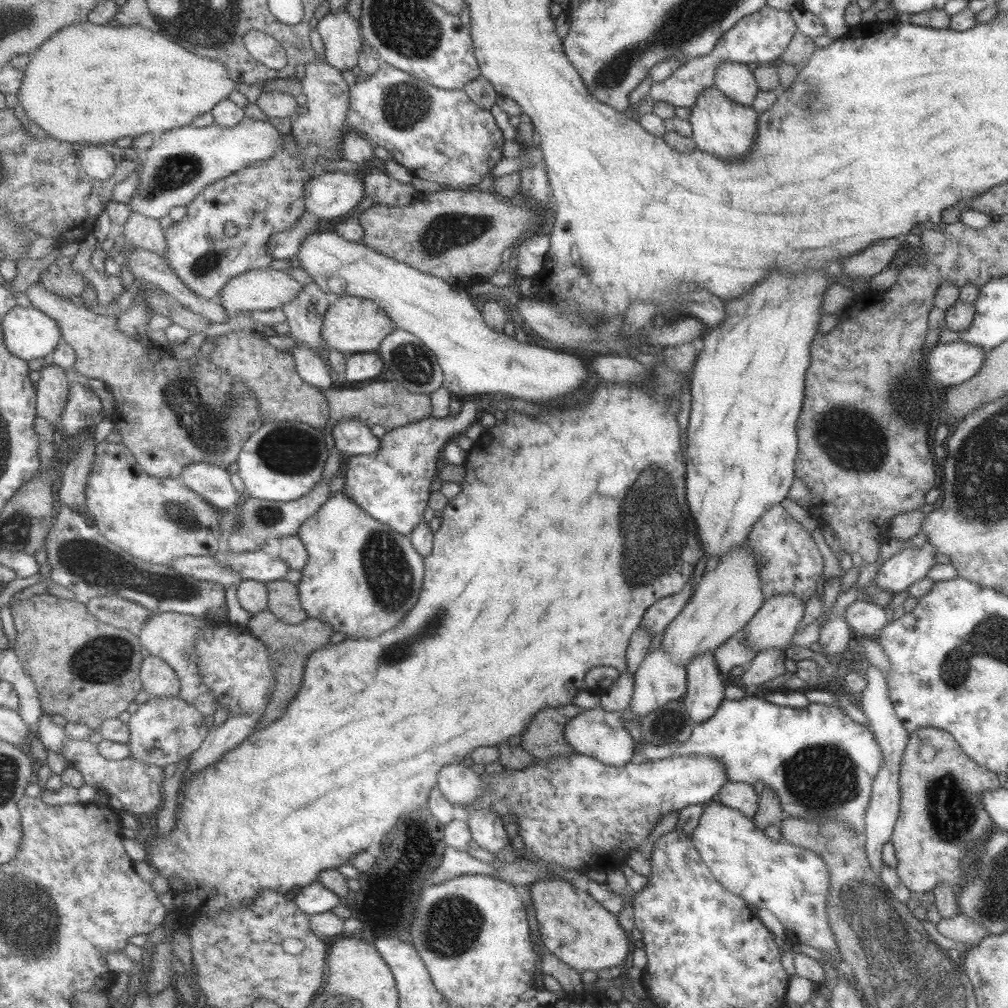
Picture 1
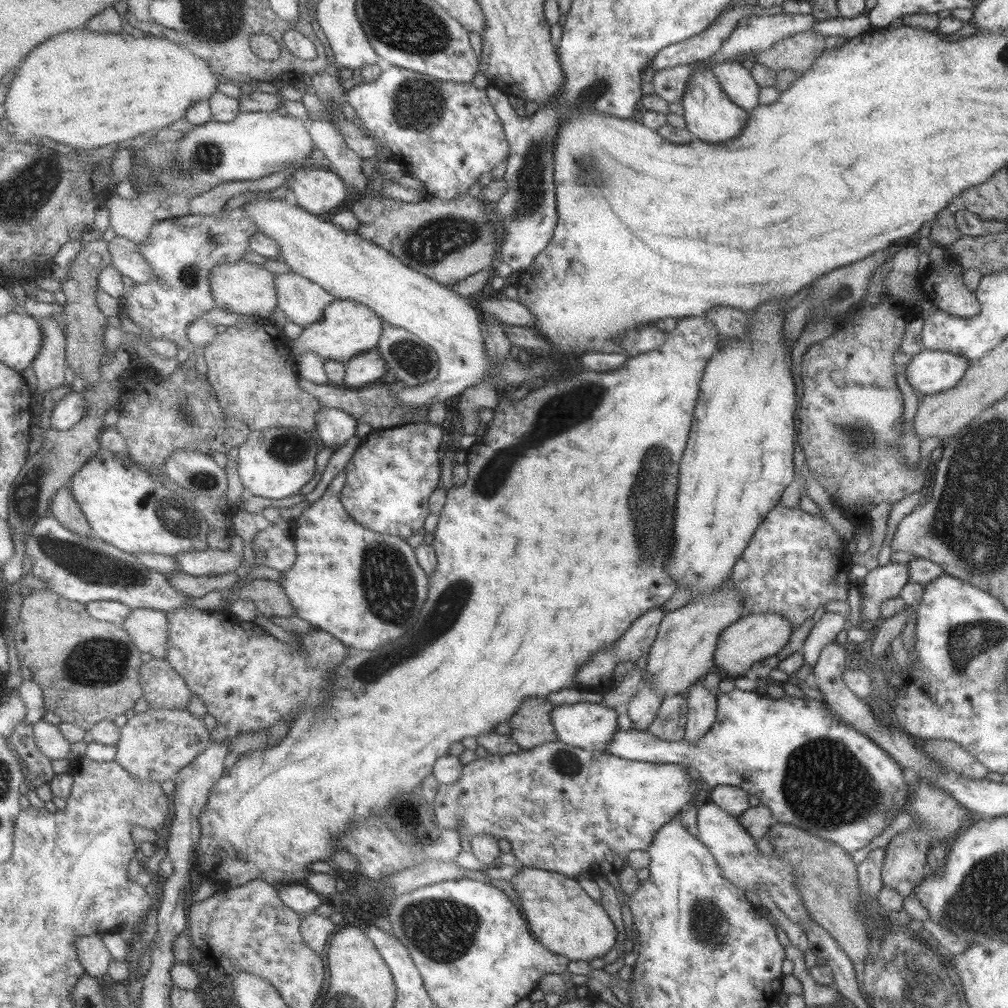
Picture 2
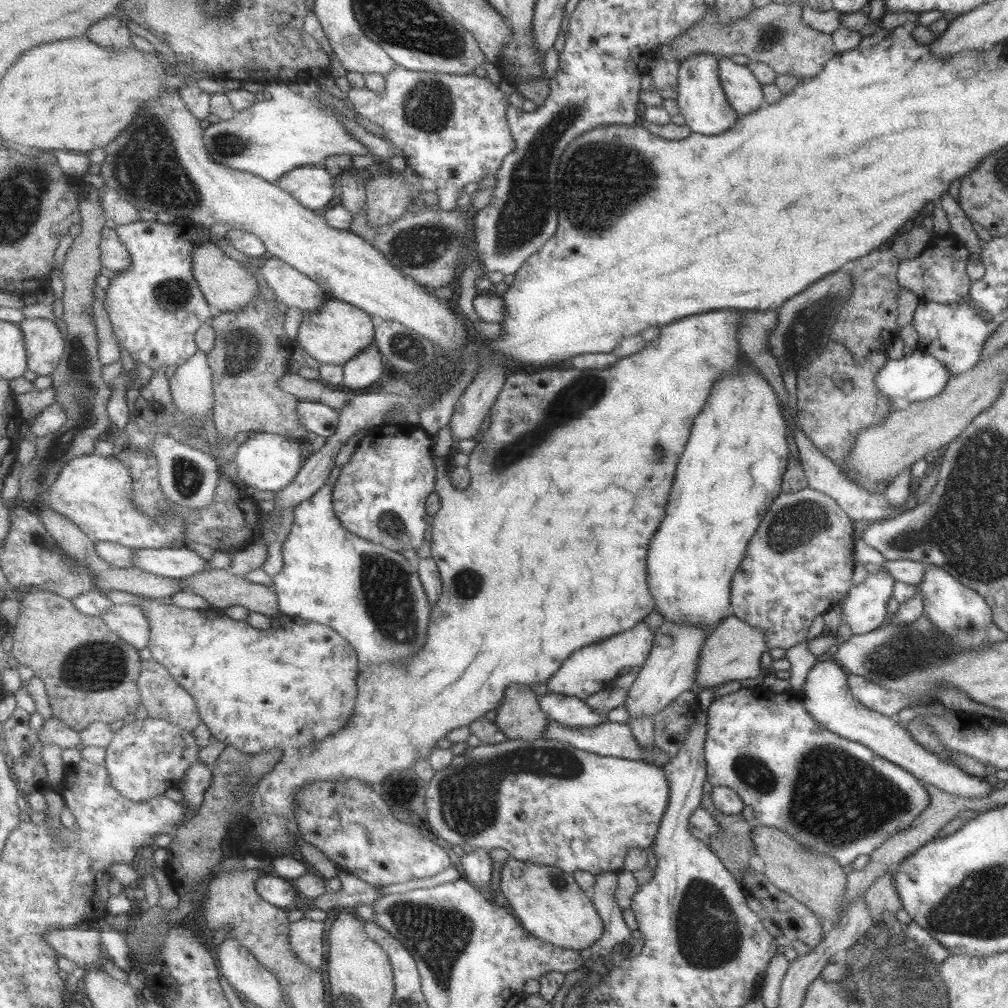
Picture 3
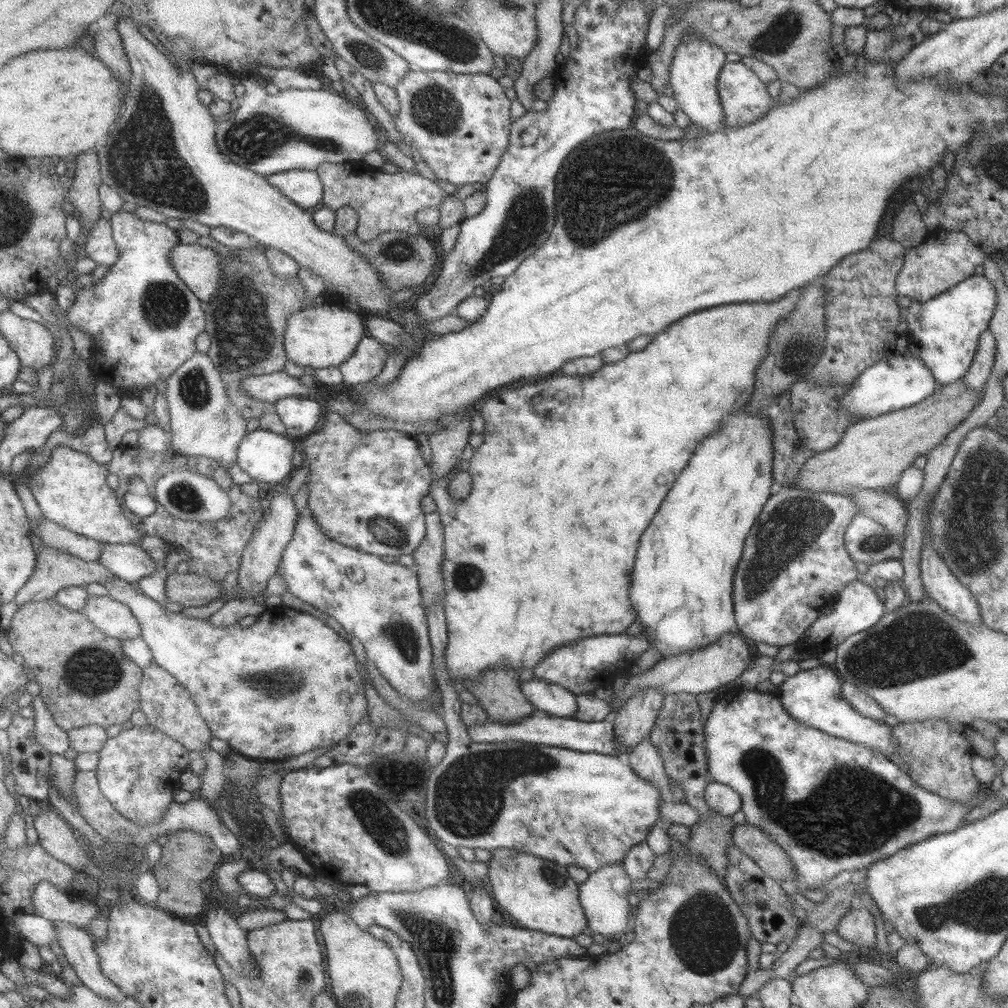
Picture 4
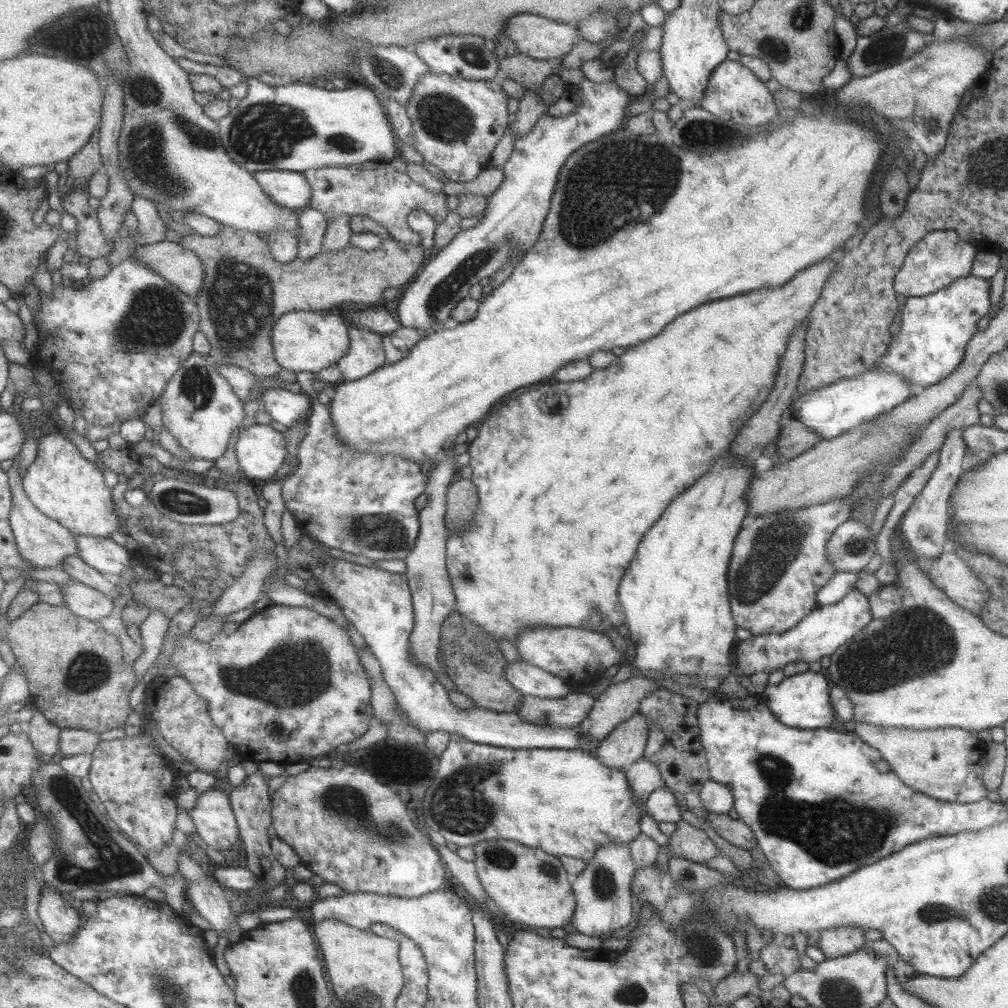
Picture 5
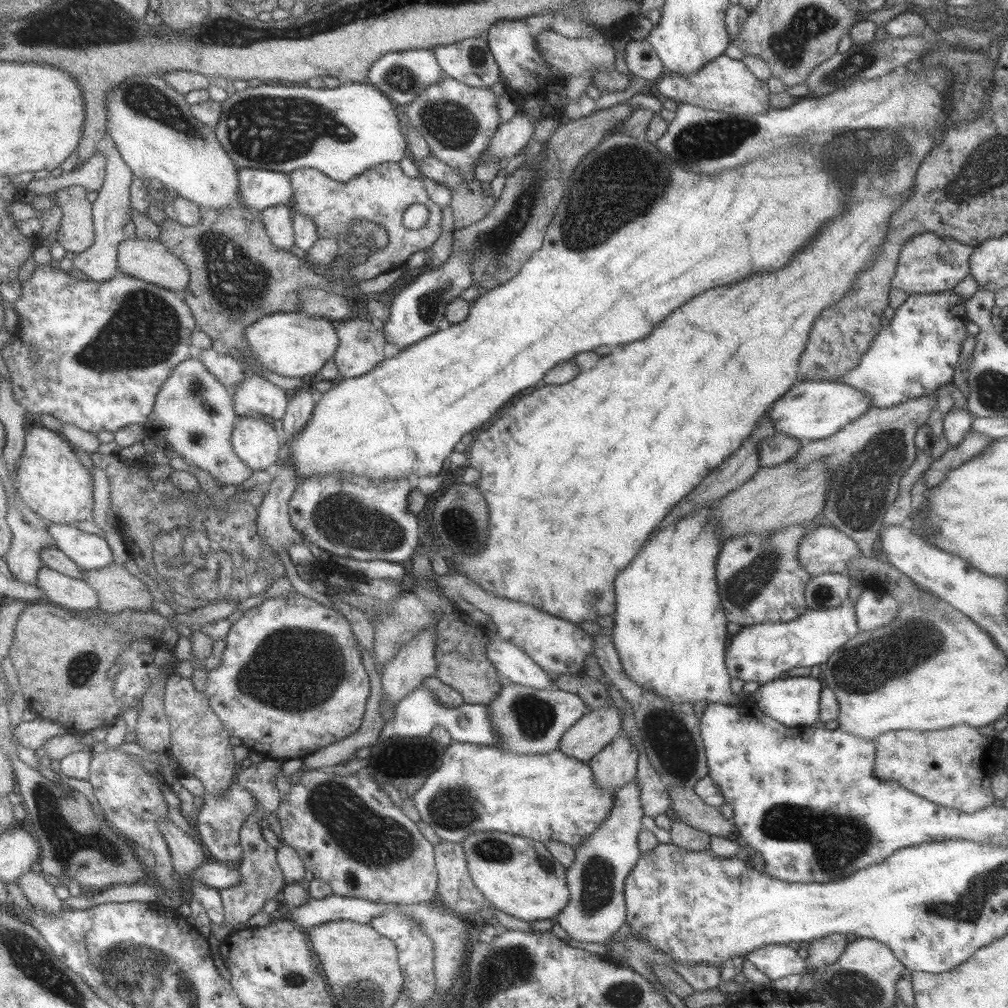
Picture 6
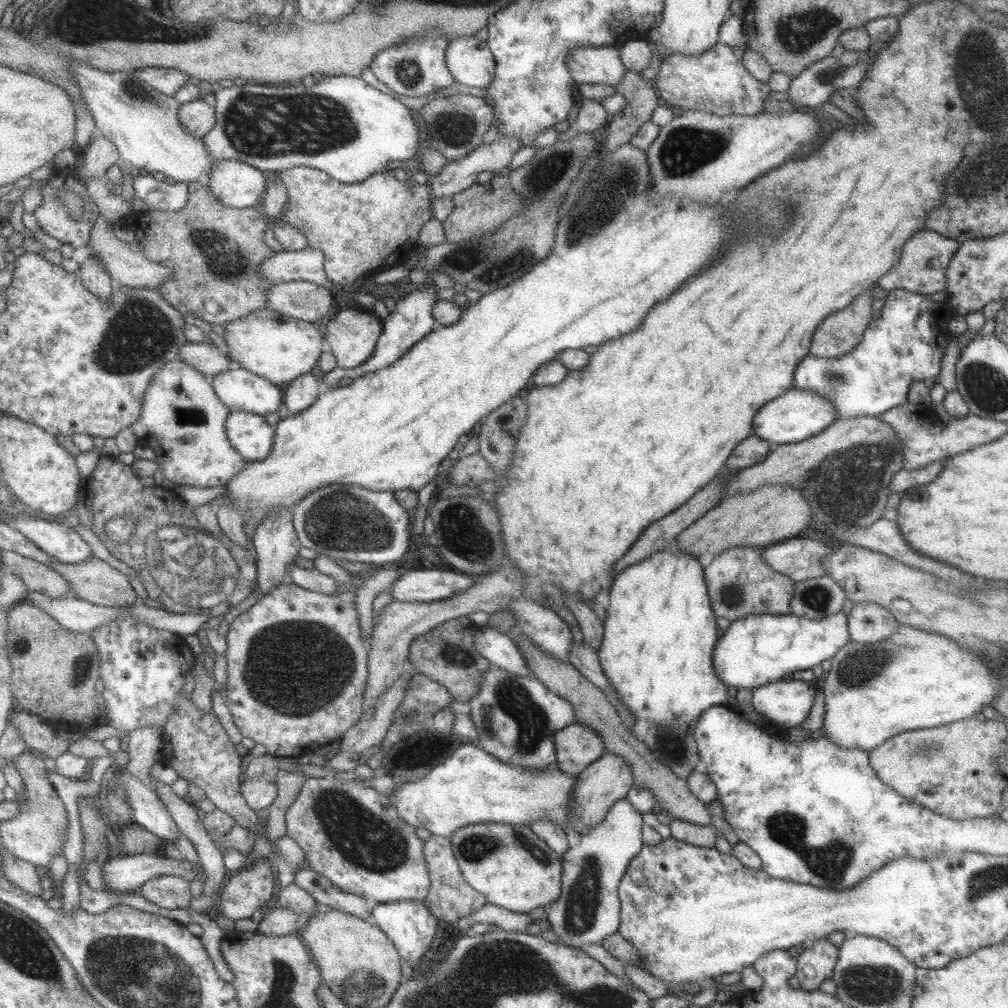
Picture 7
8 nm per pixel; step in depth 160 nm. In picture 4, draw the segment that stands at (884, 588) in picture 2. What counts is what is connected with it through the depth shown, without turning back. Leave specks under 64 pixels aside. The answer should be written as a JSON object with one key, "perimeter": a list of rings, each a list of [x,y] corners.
{"perimeter":[[[851,581],[839,592],[837,602],[829,614],[819,614],[819,616],[802,632],[797,642],[804,650],[821,650],[835,648],[842,640],[849,635],[867,630],[873,626],[885,612],[881,600],[873,592],[872,586],[861,584],[859,581]]]}

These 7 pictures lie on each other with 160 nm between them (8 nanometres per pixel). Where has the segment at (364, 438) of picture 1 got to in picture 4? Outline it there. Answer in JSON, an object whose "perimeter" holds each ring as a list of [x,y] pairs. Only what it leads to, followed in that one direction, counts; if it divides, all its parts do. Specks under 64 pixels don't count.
{"perimeter":[[[309,395],[287,396],[278,400],[275,405],[276,414],[290,436],[310,435],[327,412],[313,396]]]}

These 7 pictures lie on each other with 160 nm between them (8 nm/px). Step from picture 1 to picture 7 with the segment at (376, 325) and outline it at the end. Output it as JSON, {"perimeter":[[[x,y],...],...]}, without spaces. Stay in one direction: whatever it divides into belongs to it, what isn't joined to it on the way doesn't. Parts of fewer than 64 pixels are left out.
{"perimeter":[[[265,307],[224,326],[228,355],[235,365],[253,371],[273,384],[287,386],[297,377],[317,372],[323,352],[323,334],[313,322],[298,320]]]}

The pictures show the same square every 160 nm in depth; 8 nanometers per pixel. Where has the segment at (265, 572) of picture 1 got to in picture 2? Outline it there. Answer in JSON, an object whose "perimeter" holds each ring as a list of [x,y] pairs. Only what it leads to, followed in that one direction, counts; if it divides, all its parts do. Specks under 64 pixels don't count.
{"perimeter":[[[209,548],[204,551],[189,551],[174,556],[180,570],[193,576],[215,576],[236,571],[243,564],[243,557],[237,557],[228,550]]]}

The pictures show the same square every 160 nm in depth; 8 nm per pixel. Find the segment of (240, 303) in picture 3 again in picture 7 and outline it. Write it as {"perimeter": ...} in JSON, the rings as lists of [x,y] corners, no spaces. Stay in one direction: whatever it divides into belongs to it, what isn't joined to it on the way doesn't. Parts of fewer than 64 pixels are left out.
{"perimeter":[[[100,214],[95,228],[91,231],[91,240],[88,242],[91,254],[97,255],[99,261],[105,265],[107,272],[114,278],[117,285],[129,286],[131,288],[157,288],[164,280],[172,278],[174,270],[168,266],[159,265],[147,259],[143,244],[135,242],[127,243],[118,238],[114,224],[103,214]]]}

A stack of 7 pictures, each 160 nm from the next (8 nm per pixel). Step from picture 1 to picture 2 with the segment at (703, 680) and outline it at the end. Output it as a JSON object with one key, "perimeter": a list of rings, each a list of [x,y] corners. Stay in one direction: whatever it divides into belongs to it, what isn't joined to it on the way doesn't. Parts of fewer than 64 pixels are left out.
{"perimeter":[[[703,679],[693,683],[685,694],[687,712],[685,715],[685,734],[682,739],[693,744],[701,739],[715,719],[717,705],[717,691],[709,691],[703,685]]]}

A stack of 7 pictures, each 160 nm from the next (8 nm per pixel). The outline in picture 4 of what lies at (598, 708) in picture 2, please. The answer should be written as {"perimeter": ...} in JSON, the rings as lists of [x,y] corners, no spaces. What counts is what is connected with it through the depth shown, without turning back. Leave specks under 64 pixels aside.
{"perimeter":[[[534,676],[528,682],[522,682],[523,692],[537,709],[559,718],[573,718],[576,711],[576,696],[553,682],[545,682]]]}

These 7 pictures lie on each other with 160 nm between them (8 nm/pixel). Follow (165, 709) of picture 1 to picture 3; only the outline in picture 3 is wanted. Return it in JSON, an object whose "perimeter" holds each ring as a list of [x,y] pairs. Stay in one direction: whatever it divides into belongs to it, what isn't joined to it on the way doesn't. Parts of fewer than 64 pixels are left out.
{"perimeter":[[[147,717],[124,724],[107,748],[108,766],[113,788],[135,803],[145,803],[165,795],[169,788],[179,788],[188,770],[197,763],[201,746],[193,733],[170,721]]]}

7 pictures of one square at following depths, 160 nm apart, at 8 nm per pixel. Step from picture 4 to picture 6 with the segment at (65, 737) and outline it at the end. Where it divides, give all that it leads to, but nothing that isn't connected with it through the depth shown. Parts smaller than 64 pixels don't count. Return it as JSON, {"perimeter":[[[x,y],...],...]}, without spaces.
{"perimeter":[[[38,716],[33,721],[21,722],[14,730],[14,735],[23,747],[35,750],[42,748],[47,740],[69,732],[70,730],[65,728],[63,724]]]}

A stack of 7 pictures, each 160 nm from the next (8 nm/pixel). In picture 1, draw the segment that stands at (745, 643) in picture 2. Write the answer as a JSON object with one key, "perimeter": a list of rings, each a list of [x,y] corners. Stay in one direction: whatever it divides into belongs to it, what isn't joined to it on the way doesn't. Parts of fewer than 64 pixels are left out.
{"perimeter":[[[778,594],[763,601],[757,612],[739,630],[755,653],[788,648],[804,613],[804,604],[792,594]]]}

